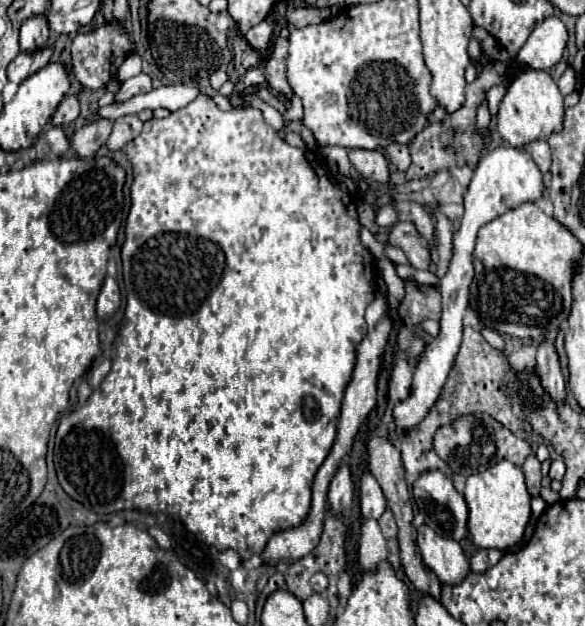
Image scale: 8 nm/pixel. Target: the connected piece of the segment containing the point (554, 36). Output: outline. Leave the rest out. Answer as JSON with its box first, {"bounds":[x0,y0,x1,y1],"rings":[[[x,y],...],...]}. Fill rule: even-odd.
{"bounds":[518,16,568,70],"rings":[[[550,16],[540,22],[530,34],[524,48],[518,52],[518,62],[522,68],[550,70],[562,60],[566,48],[568,32],[558,16]]]}

